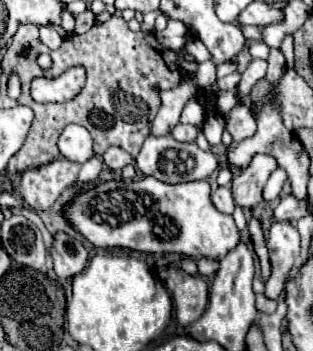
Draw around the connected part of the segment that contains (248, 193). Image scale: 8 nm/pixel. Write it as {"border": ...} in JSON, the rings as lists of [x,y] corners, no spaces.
{"border":[[[255,155],[251,165],[243,169],[239,177],[233,179],[233,197],[235,203],[243,209],[251,209],[263,201],[261,191],[271,171],[277,169],[277,161],[269,155]]]}

